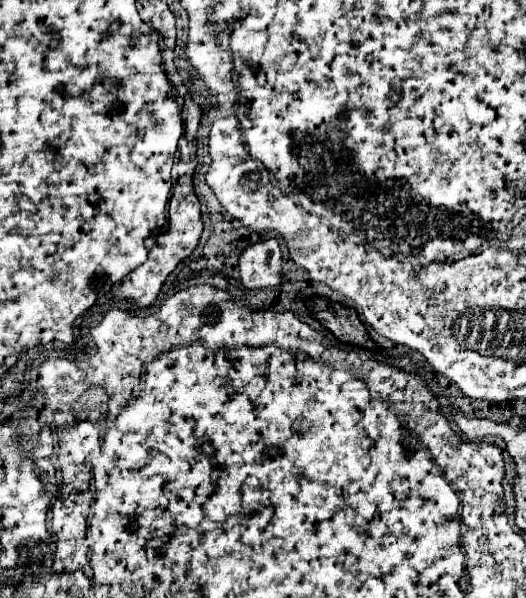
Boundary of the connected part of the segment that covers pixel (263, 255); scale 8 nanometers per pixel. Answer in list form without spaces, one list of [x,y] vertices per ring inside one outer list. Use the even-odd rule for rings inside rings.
[[[276,237],[258,241],[246,247],[240,255],[238,269],[244,287],[248,289],[264,289],[276,287],[280,283],[280,241]]]

